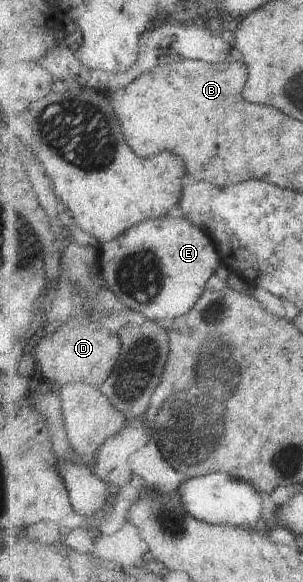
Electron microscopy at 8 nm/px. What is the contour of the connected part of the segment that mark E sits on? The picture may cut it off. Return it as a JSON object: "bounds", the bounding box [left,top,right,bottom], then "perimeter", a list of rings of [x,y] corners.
{"bounds":[99,219,222,321],"perimeter":[[[148,219],[117,240],[99,246],[103,277],[108,288],[128,308],[140,310],[152,321],[176,320],[194,308],[204,294],[206,282],[222,266],[214,242],[189,220]]]}

